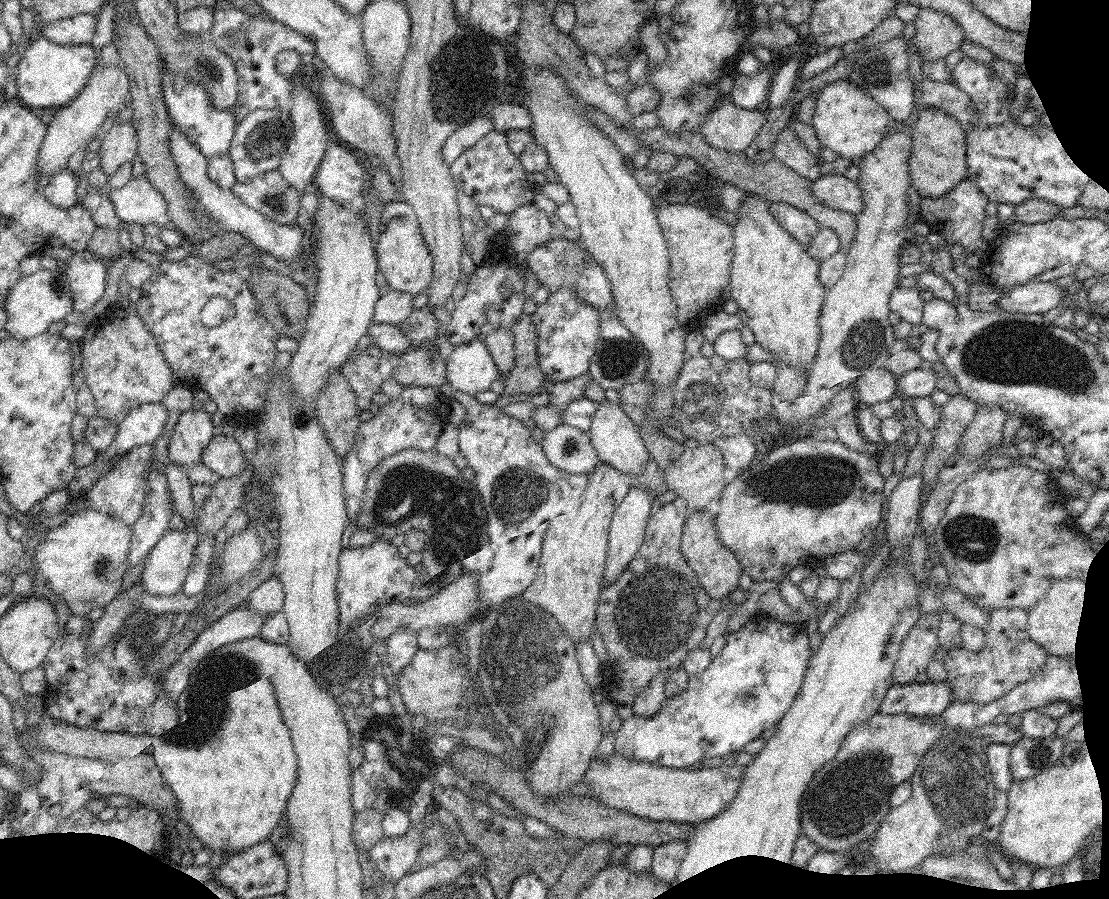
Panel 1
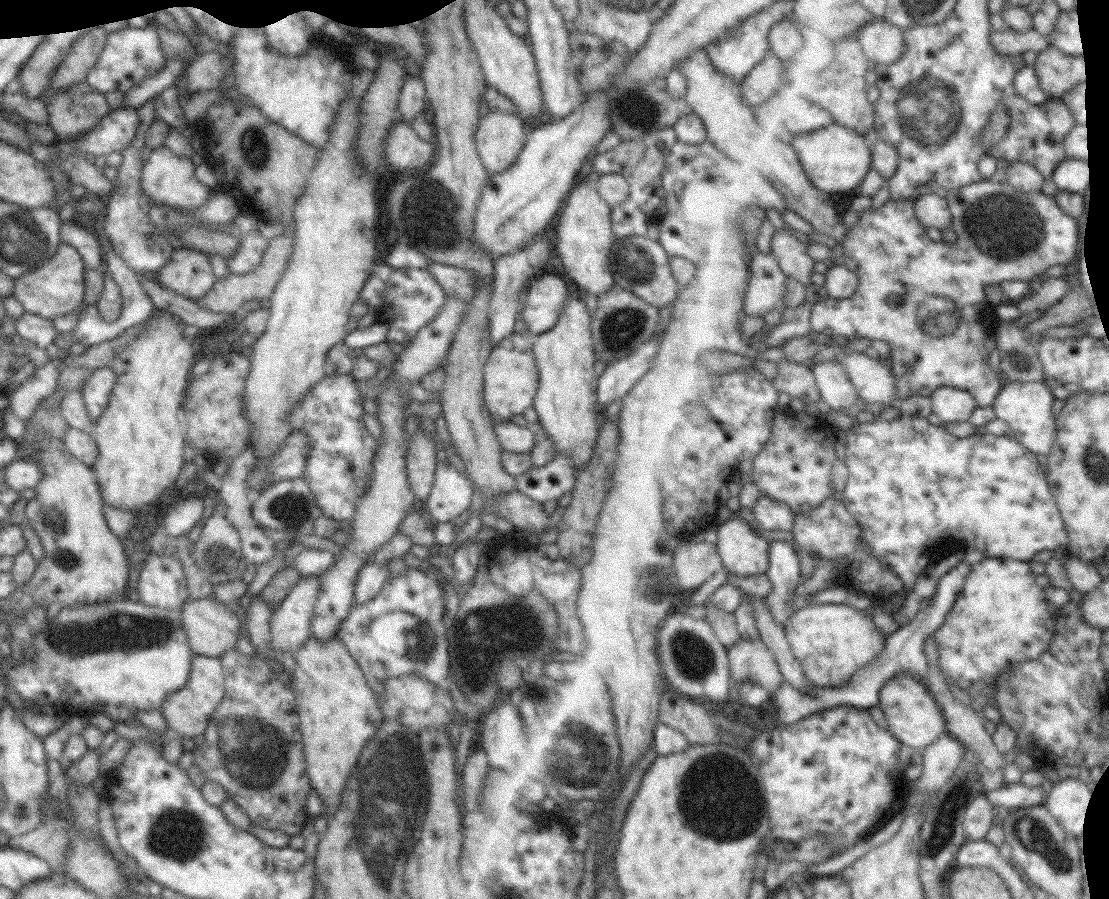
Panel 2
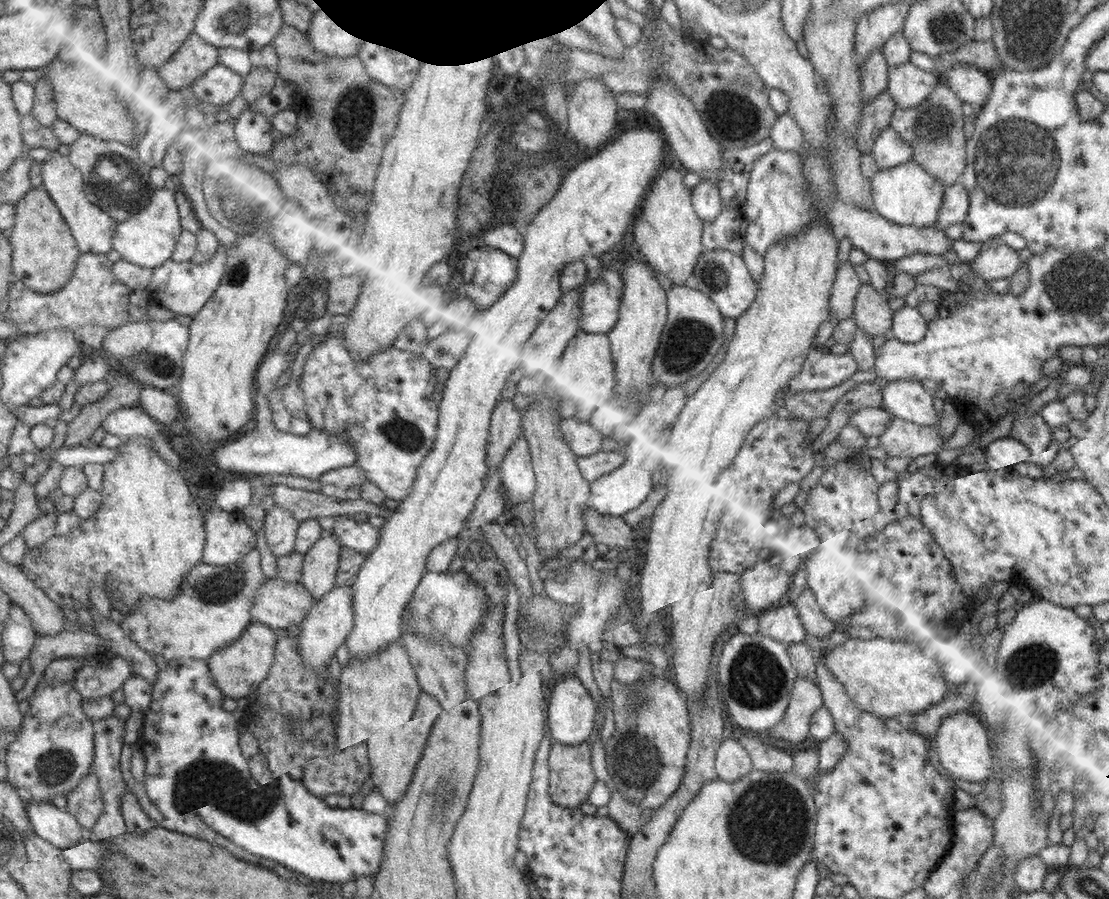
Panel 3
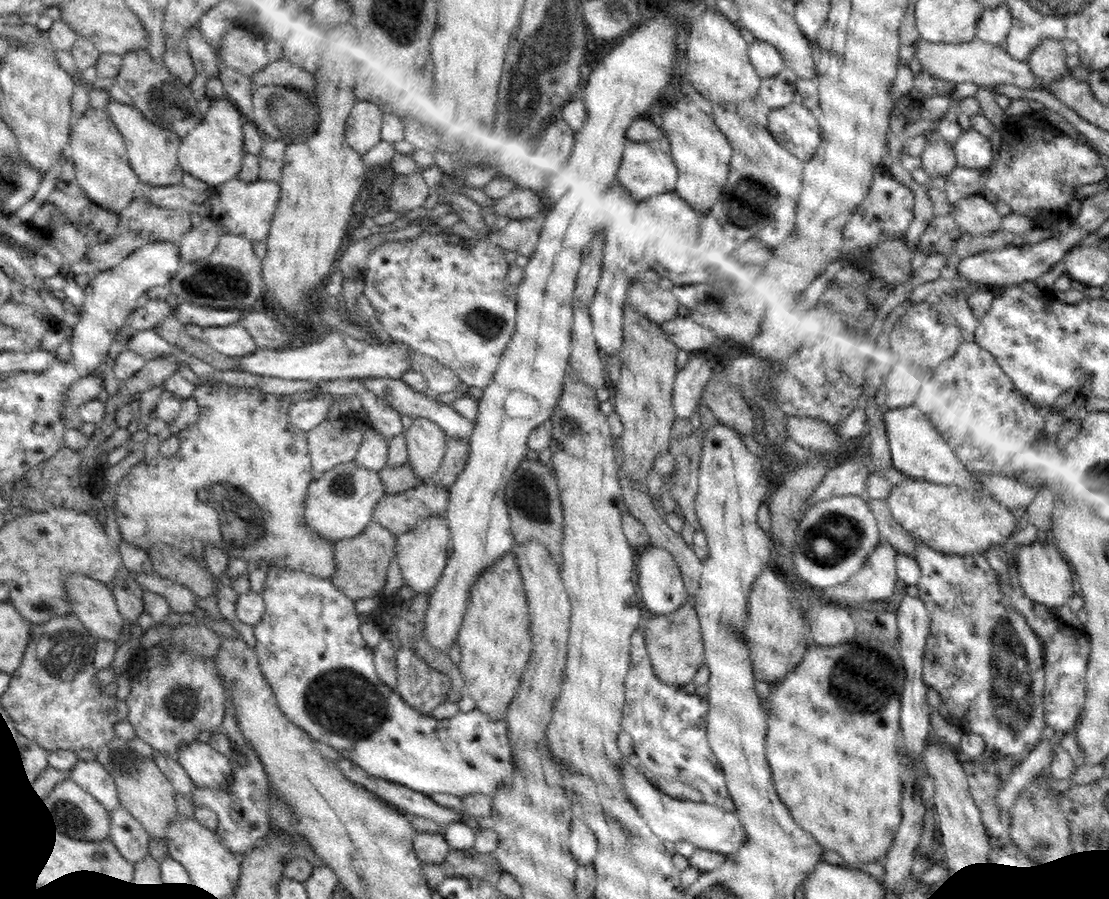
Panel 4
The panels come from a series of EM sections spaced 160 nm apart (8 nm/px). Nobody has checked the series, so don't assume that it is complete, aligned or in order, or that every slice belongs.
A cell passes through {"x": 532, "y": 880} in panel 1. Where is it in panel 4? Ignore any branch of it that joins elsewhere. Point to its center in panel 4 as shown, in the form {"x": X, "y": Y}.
{"x": 582, "y": 842}

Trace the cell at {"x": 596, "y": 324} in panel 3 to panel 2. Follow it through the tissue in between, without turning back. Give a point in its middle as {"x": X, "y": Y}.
{"x": 544, "y": 301}

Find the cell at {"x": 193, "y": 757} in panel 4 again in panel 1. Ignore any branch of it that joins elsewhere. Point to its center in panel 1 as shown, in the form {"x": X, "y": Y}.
{"x": 929, "y": 699}

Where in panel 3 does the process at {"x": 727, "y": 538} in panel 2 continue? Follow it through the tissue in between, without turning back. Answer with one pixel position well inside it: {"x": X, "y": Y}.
{"x": 828, "y": 577}

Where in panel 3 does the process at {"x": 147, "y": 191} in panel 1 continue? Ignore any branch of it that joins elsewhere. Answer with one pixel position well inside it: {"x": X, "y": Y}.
{"x": 846, "y": 283}

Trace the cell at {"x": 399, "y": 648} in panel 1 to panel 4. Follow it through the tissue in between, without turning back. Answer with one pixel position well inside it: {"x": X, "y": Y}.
{"x": 663, "y": 591}

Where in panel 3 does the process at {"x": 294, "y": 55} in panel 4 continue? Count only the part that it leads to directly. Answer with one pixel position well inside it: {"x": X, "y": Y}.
{"x": 251, "y": 129}

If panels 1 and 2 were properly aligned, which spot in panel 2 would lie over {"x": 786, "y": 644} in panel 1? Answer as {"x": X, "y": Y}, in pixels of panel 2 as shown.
{"x": 124, "y": 794}

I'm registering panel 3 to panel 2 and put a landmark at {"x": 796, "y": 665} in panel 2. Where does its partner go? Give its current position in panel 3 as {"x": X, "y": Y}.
{"x": 863, "y": 696}

